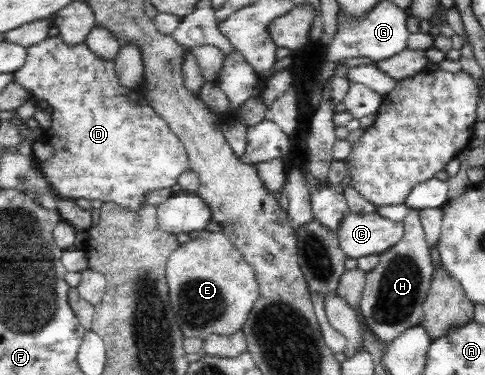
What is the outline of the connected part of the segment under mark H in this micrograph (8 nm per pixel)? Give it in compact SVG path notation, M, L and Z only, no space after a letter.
M409 209L402 221L403 237L393 247L379 255L379 264L366 273L365 285L359 296L358 311L362 323L374 332L374 339L391 343L406 329L421 323L423 303L434 270L424 229L419 219L419 209Z

